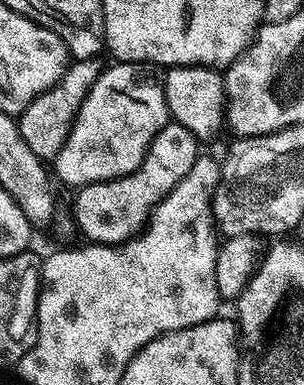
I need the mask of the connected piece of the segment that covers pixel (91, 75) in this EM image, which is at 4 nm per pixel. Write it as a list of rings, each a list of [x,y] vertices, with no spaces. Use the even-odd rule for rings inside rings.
[[[98,57],[74,59],[67,66],[60,81],[56,81],[56,85],[52,85],[52,89],[40,93],[36,97],[36,101],[32,101],[32,105],[25,107],[21,115],[17,116],[20,137],[39,159],[52,161],[60,153],[60,149],[72,129],[74,119],[78,116],[80,105],[84,105],[84,97],[88,97],[92,85],[96,85],[96,81],[102,75],[104,70],[102,61]]]

